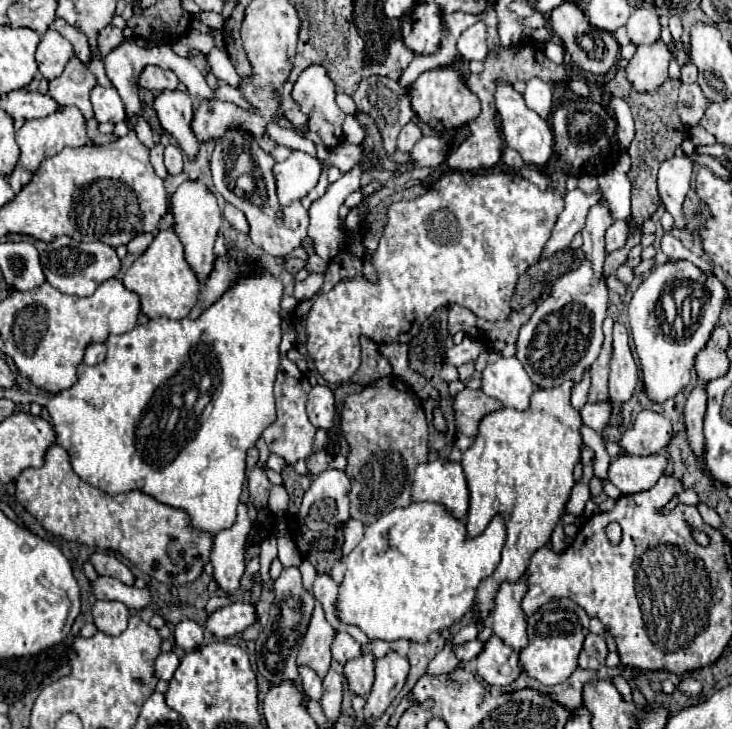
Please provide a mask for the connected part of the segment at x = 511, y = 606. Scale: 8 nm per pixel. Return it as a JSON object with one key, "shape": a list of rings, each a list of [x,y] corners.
{"shape":[[[521,578],[515,584],[503,582],[497,598],[495,598],[495,608],[493,608],[493,632],[507,644],[511,646],[517,654],[529,644],[527,638],[527,620],[521,610],[521,598],[525,594],[527,586],[525,580]]]}

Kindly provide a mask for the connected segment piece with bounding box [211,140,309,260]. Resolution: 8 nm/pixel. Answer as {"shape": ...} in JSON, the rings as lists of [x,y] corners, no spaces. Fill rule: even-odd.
{"shape":[[[253,140],[251,142],[251,156],[255,160],[255,166],[259,168],[261,172],[261,178],[263,178],[263,184],[265,184],[265,194],[249,194],[249,198],[239,198],[235,192],[231,192],[227,188],[227,174],[225,174],[225,166],[223,166],[223,144],[219,142],[219,146],[215,146],[213,150],[213,156],[211,156],[211,174],[213,174],[213,182],[215,182],[215,188],[217,192],[221,192],[221,196],[235,204],[245,216],[247,216],[247,222],[249,222],[249,238],[253,240],[255,246],[263,248],[267,254],[279,258],[279,260],[285,260],[287,254],[291,254],[297,246],[303,244],[303,240],[307,238],[307,226],[309,226],[309,216],[307,216],[307,210],[301,206],[301,202],[293,202],[285,212],[283,212],[283,220],[277,220],[277,194],[275,194],[275,178],[273,178],[273,164],[275,160],[263,152],[257,142]]]}

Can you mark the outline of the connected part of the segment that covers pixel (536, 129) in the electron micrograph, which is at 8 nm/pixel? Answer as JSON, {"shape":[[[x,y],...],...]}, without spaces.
{"shape":[[[497,82],[497,92],[495,92],[495,102],[497,102],[497,114],[501,118],[501,136],[505,140],[507,148],[513,148],[521,154],[521,158],[527,164],[545,168],[553,160],[553,132],[545,120],[541,120],[533,110],[529,110],[523,102],[523,96],[517,94],[511,84],[507,82]]]}

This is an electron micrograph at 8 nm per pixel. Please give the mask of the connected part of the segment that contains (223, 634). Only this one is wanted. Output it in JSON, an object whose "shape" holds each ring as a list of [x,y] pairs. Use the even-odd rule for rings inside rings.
{"shape":[[[233,602],[229,606],[223,606],[221,610],[213,612],[207,618],[207,628],[217,636],[217,638],[229,638],[241,634],[245,628],[257,622],[257,612],[253,604],[245,602]]]}

